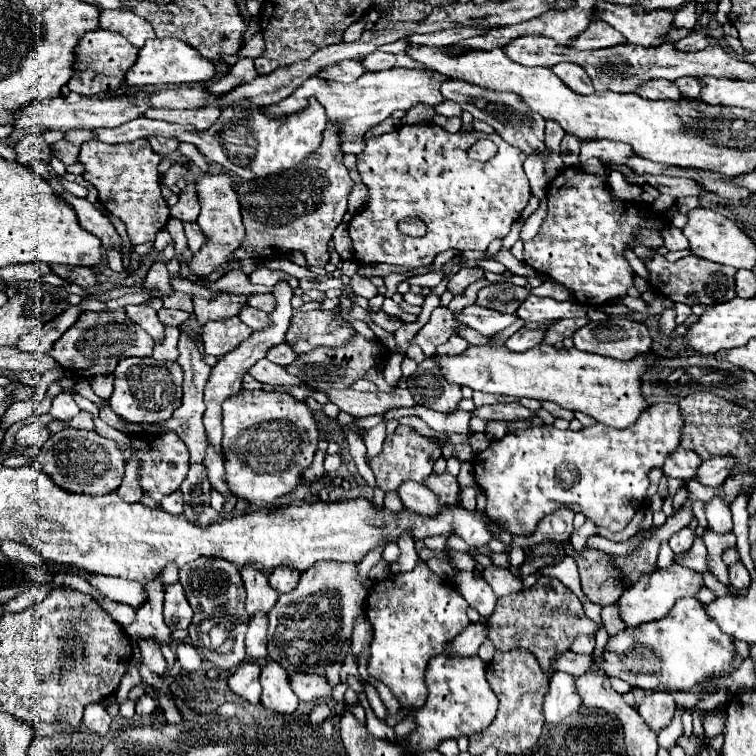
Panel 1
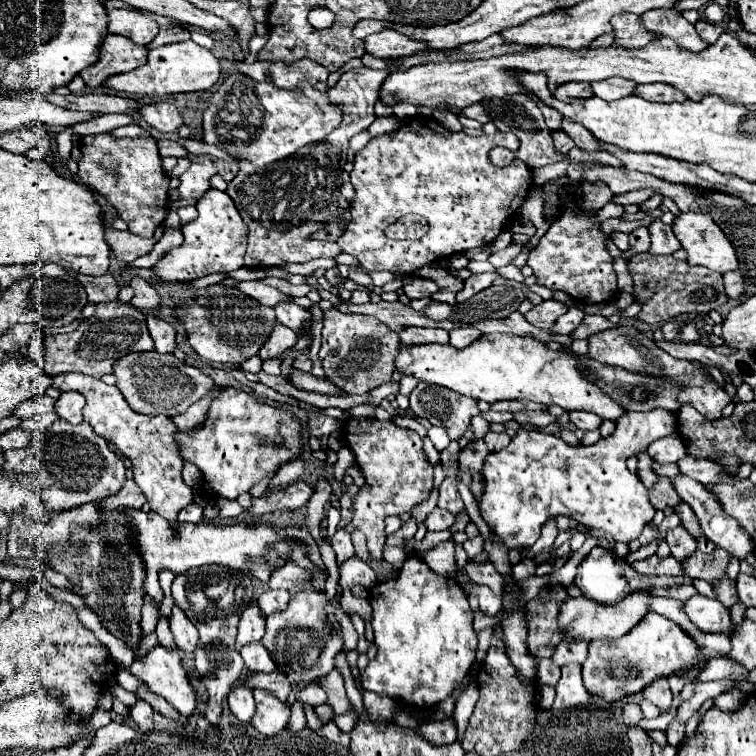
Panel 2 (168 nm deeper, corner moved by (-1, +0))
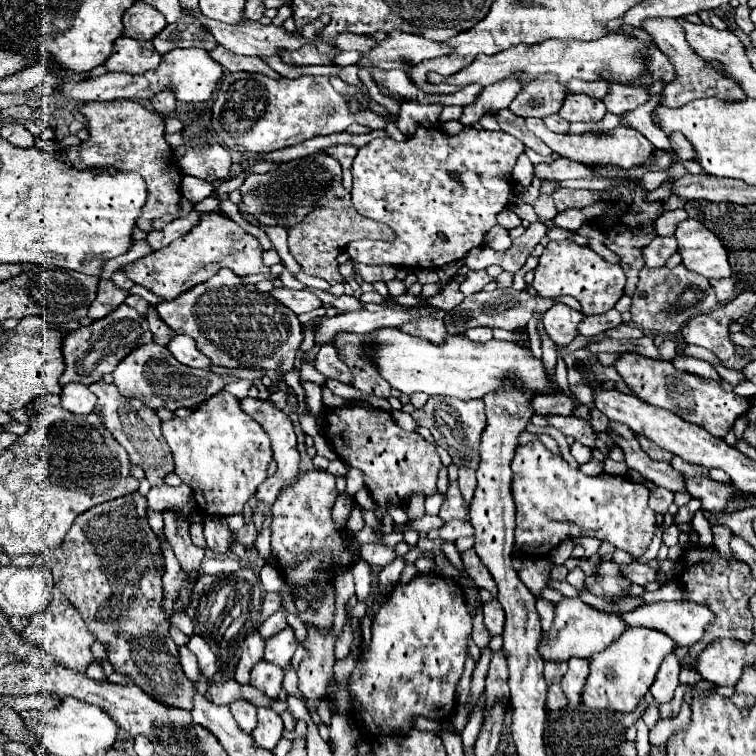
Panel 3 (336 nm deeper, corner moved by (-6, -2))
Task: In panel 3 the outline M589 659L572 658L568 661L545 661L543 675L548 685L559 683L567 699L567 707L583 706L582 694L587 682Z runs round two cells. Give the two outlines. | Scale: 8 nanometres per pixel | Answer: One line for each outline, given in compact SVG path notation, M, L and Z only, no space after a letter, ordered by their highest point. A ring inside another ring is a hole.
M574 657L567 662L568 671L559 684L567 699L567 707L578 708L583 706L582 694L590 674L589 659Z
M545 661L543 675L548 685L561 682L561 678L564 677L568 671L567 661Z

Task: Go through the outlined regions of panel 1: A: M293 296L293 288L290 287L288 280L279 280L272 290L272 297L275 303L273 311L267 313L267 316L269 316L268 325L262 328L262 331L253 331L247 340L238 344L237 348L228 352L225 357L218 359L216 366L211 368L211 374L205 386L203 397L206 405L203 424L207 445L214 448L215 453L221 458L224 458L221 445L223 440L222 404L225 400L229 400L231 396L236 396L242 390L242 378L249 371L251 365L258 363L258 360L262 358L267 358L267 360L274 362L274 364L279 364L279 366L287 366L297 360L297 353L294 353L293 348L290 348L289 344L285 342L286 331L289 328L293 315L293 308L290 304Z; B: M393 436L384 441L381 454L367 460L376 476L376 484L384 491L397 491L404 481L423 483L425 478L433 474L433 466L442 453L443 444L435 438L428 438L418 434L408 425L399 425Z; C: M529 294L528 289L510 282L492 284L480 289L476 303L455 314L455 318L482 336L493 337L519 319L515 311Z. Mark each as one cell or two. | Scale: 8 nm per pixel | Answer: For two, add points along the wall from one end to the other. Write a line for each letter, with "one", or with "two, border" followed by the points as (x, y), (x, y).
A: two, border (284, 341), (276, 343), (271, 347), (264, 354), (265, 357)
B: one
C: two, border (475, 304), (502, 312), (515, 313)

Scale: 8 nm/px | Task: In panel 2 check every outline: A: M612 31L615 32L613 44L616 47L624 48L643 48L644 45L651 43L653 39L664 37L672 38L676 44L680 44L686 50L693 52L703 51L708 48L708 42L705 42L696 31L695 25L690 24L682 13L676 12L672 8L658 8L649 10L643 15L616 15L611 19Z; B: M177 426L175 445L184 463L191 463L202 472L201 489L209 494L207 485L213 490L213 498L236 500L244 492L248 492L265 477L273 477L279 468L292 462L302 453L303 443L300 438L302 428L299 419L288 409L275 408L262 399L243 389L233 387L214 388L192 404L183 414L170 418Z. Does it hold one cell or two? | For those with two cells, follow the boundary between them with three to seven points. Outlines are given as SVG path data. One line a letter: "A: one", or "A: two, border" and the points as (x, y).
A: two, border (641, 15), (640, 20), (643, 25), (652, 31), (656, 38)
B: two, border (221, 388), (219, 393), (208, 404), (206, 414), (198, 426), (190, 430), (178, 430)

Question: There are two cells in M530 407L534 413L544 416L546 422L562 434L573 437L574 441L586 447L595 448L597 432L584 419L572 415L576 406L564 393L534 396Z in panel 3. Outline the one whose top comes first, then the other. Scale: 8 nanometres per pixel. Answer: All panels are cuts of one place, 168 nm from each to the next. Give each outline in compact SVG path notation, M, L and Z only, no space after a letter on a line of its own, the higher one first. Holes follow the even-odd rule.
M564 393L553 395L537 395L530 402L531 410L540 416L552 415L572 415L575 404L572 399Z
M544 415L546 422L552 427L557 428L567 437L573 437L574 441L584 444L589 448L595 448L597 432L583 419L573 415Z

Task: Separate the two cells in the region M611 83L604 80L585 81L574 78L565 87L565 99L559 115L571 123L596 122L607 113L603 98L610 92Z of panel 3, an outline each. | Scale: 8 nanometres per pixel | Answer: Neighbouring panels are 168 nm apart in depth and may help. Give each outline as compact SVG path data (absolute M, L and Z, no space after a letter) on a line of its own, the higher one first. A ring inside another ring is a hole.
M574 78L565 87L565 93L578 93L591 96L594 99L603 100L610 92L611 83L604 80L585 81Z
M567 93L559 115L571 123L596 122L607 113L603 100L578 93Z

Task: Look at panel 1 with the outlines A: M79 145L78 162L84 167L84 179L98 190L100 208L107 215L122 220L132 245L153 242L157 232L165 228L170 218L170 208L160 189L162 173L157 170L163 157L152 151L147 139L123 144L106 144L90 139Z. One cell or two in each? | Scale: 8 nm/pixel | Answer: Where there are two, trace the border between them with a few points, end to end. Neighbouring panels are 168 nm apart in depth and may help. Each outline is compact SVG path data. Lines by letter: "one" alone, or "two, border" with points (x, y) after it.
A: one

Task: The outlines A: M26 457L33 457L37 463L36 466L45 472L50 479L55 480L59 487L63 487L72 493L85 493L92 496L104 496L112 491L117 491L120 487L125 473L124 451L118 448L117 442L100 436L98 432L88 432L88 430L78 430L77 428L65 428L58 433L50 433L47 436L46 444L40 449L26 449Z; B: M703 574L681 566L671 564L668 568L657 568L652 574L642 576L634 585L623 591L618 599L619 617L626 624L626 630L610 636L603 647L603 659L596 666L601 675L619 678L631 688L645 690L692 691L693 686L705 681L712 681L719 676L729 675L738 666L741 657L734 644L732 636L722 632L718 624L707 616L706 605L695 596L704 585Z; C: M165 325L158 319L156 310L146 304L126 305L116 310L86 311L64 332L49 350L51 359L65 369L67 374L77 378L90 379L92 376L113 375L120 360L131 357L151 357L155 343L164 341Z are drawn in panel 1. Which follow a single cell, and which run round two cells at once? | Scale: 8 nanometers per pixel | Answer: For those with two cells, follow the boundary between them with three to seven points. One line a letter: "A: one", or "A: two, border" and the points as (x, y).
A: one
B: two, border (694, 597), (681, 597), (663, 616), (652, 621), (645, 621), (635, 627), (627, 627)
C: two, border (123, 308), (125, 313), (155, 342)

